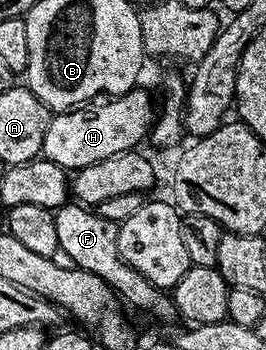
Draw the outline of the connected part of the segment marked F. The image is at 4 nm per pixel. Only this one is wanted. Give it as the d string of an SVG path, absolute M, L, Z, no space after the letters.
M65 204L54 213L54 229L58 232L59 250L66 252L70 260L74 260L76 269L85 270L94 276L98 276L113 294L124 298L136 310L145 310L156 318L168 322L177 317L176 307L172 305L172 299L160 287L150 284L142 272L130 268L122 260L118 252L118 226L117 223L106 220L96 213L95 209L83 204Z

